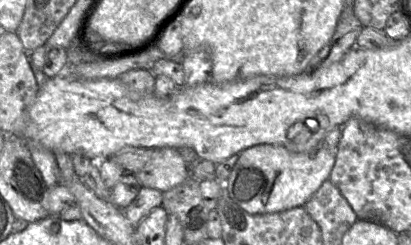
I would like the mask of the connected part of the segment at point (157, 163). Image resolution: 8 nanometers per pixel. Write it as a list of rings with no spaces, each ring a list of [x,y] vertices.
[[[154,148],[142,170],[133,174],[141,186],[166,192],[190,177],[190,172],[178,149]]]

